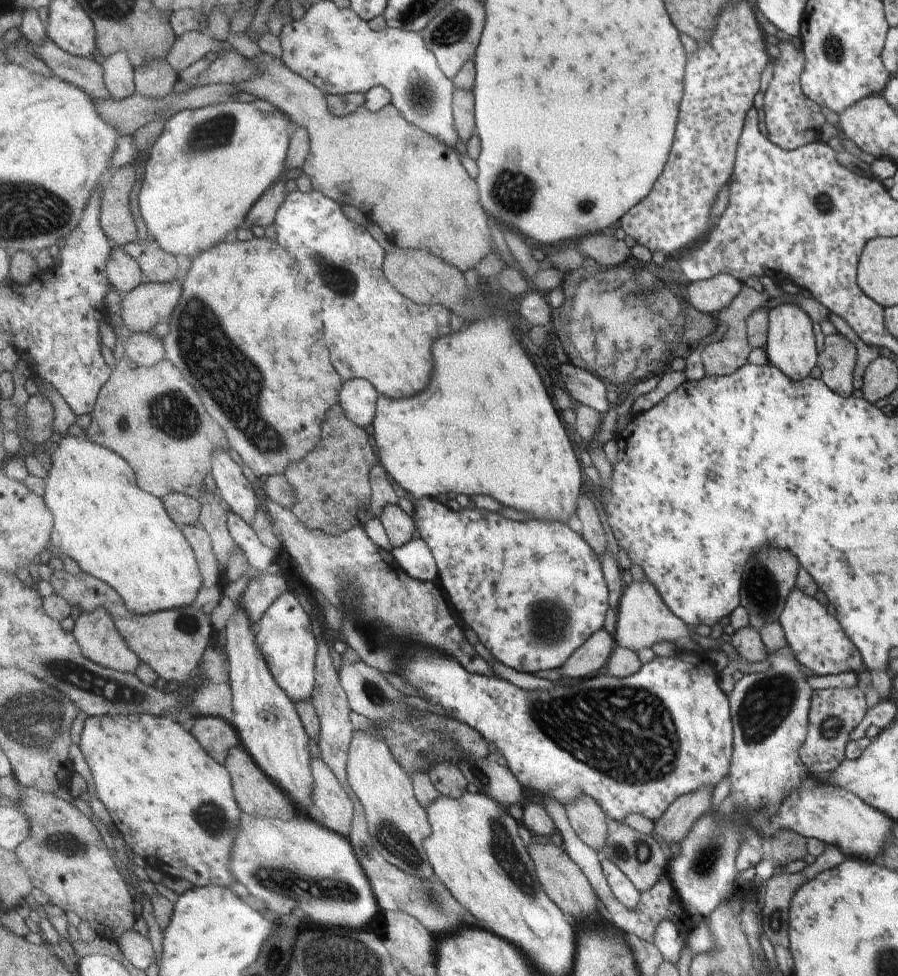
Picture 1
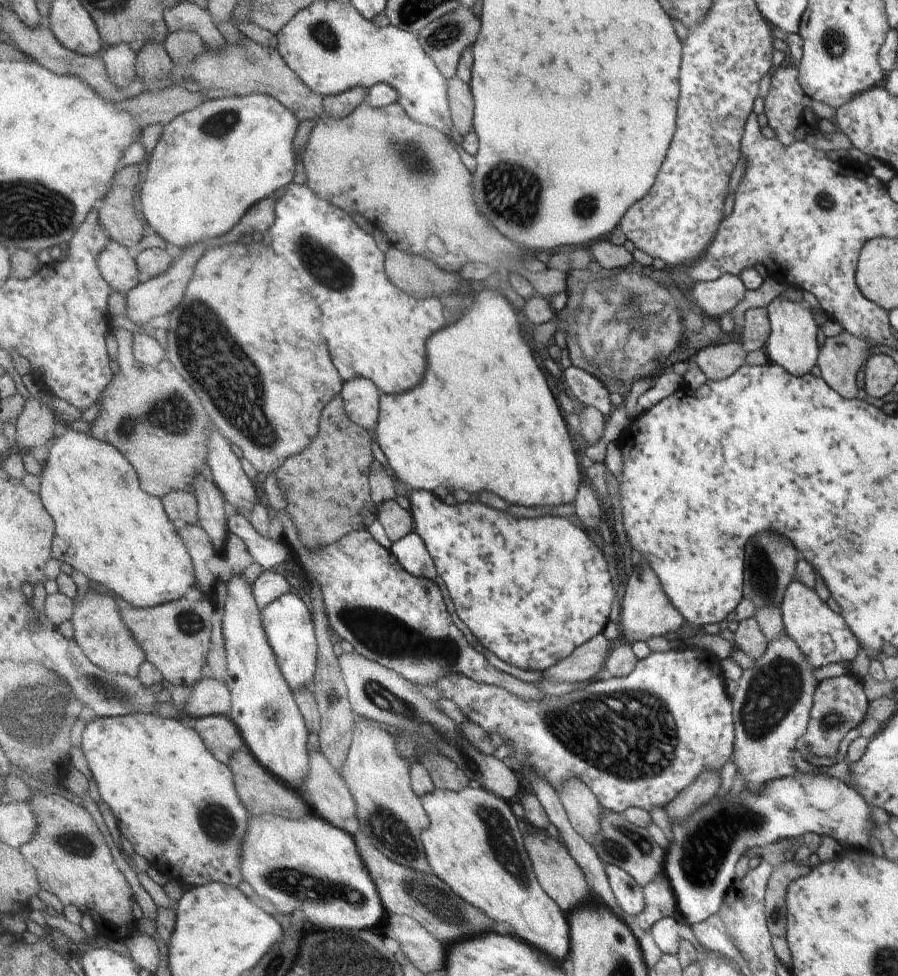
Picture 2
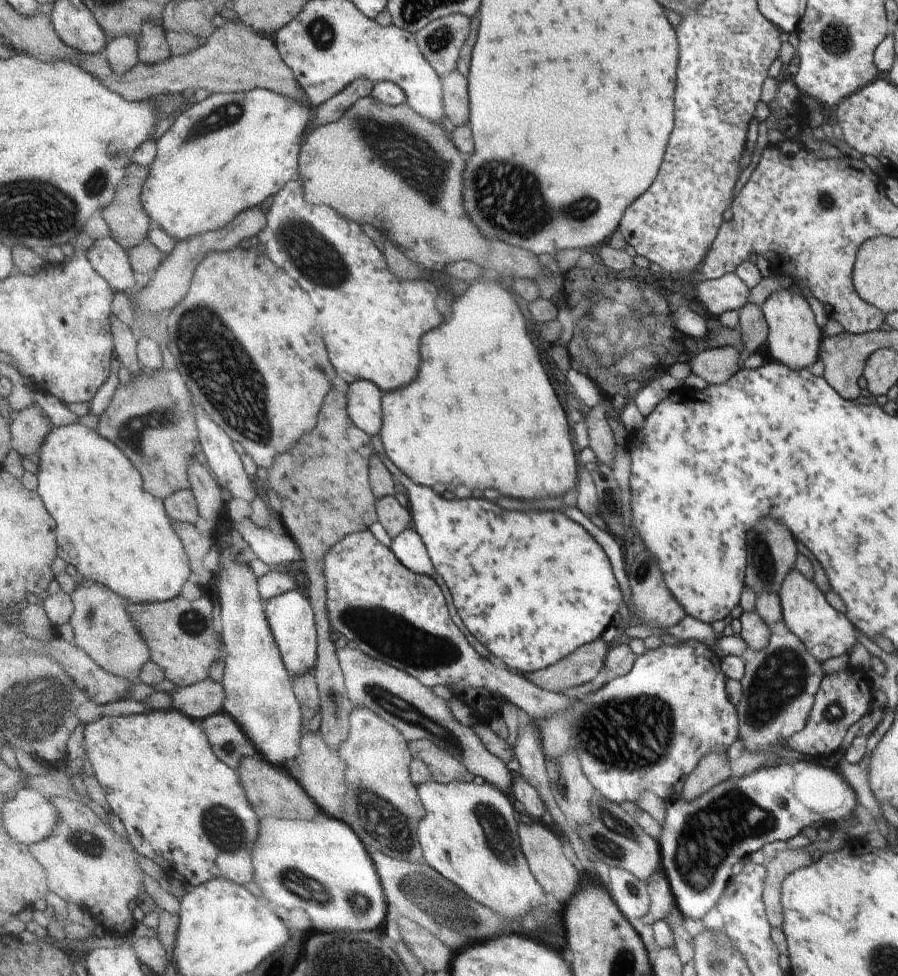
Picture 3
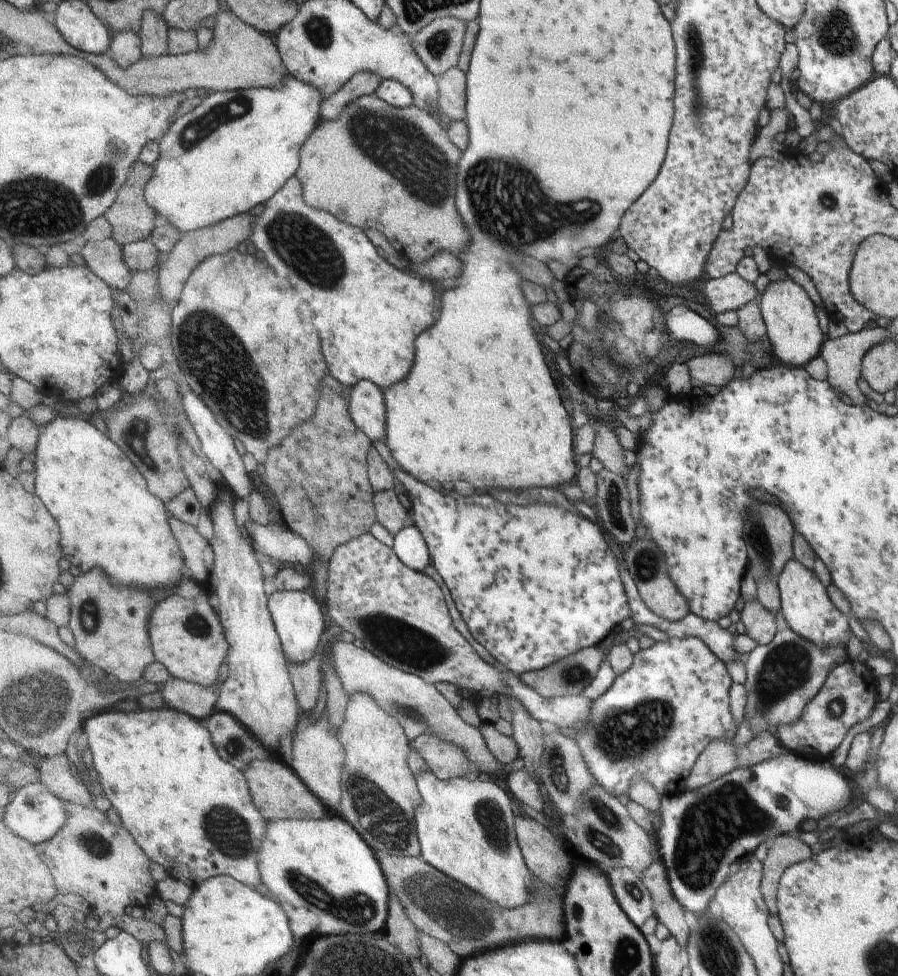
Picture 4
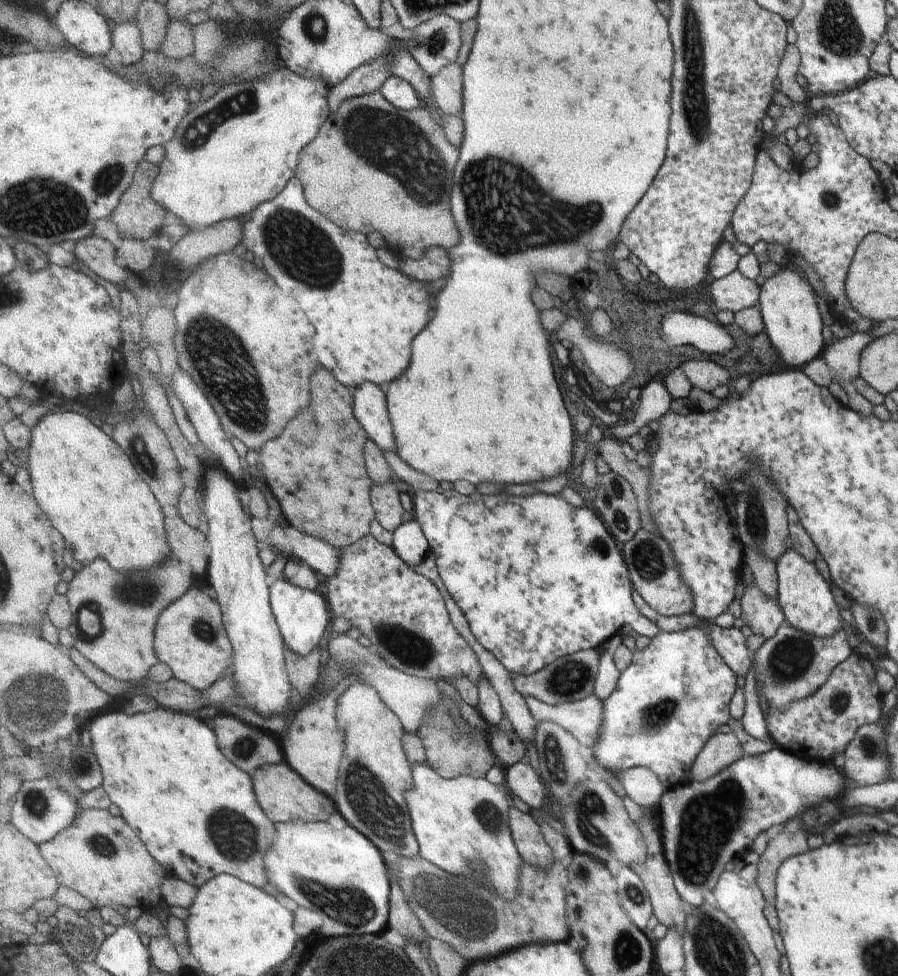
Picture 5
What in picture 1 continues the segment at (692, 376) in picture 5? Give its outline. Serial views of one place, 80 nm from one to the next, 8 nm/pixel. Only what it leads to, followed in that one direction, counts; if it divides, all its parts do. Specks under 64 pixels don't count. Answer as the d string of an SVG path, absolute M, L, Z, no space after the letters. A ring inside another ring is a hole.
M745 338L720 339L715 344L707 345L701 355L705 374L709 376L733 374L738 368L747 364L746 358L750 350Z

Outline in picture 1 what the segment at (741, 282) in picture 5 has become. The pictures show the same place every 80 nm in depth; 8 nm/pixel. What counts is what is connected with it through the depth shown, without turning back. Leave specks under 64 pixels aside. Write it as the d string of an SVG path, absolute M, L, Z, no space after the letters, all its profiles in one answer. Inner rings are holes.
M719 273L713 278L689 283L687 289L689 305L693 305L706 317L726 309L736 297L742 283L730 274Z

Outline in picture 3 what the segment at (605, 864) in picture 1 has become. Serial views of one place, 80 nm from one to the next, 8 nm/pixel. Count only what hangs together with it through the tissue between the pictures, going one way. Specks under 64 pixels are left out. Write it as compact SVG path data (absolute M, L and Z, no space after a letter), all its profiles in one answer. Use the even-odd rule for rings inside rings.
M601 862L598 866L605 888L622 913L629 918L643 919L651 904L648 883L639 880L631 871Z

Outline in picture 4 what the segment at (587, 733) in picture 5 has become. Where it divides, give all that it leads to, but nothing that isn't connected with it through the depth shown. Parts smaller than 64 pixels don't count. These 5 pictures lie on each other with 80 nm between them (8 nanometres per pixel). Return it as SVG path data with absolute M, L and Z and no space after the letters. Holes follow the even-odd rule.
M367 533L354 538L347 544L338 546L329 564L328 577L328 620L338 625L343 632L350 632L360 640L365 649L376 654L392 667L419 676L429 684L449 682L458 690L467 688L474 692L489 689L495 694L506 694L508 691L539 722L549 721L556 724L563 731L576 730L585 723L589 723L592 715L592 700L586 696L564 696L547 698L536 692L522 678L509 670L500 671L495 666L483 660L467 639L455 628L454 619L449 614L445 594L426 572L419 572L408 567L390 546L384 545L374 534Z

